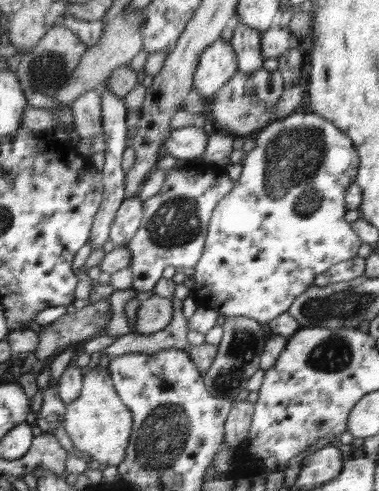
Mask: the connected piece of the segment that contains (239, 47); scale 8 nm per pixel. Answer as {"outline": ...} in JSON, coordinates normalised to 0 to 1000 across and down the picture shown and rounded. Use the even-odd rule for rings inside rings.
{"outline":[[[625,43],[607,90],[628,114],[628,147],[668,151],[694,138],[699,120],[689,116],[689,67]]]}

